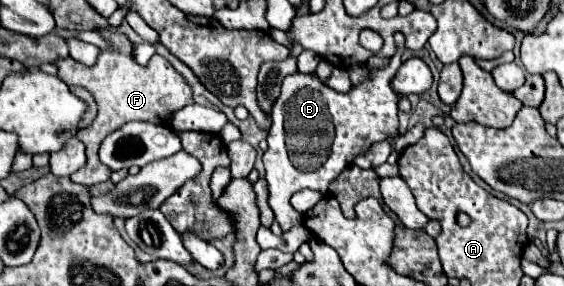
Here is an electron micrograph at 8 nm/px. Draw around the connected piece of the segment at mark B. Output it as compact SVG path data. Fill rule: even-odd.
M395 32L394 39L397 45L397 51L391 59L391 63L387 65L387 69L383 71L371 71L371 77L353 87L349 93L337 93L333 91L327 83L323 83L315 73L303 75L303 73L293 73L291 77L283 79L281 85L281 95L279 101L275 101L273 109L271 109L271 129L269 129L269 137L267 137L267 151L263 153L263 163L265 163L265 179L269 183L269 205L275 213L277 223L281 225L283 231L289 231L293 225L299 225L299 217L301 213L297 213L291 205L291 197L293 193L301 191L301 189L315 189L315 191L325 191L329 193L329 185L349 167L349 163L353 163L353 159L357 155L367 153L367 149L377 143L383 141L389 135L397 135L397 95L391 89L391 77L397 73L399 65L402 64L401 57L405 50L405 37L400 32Z

